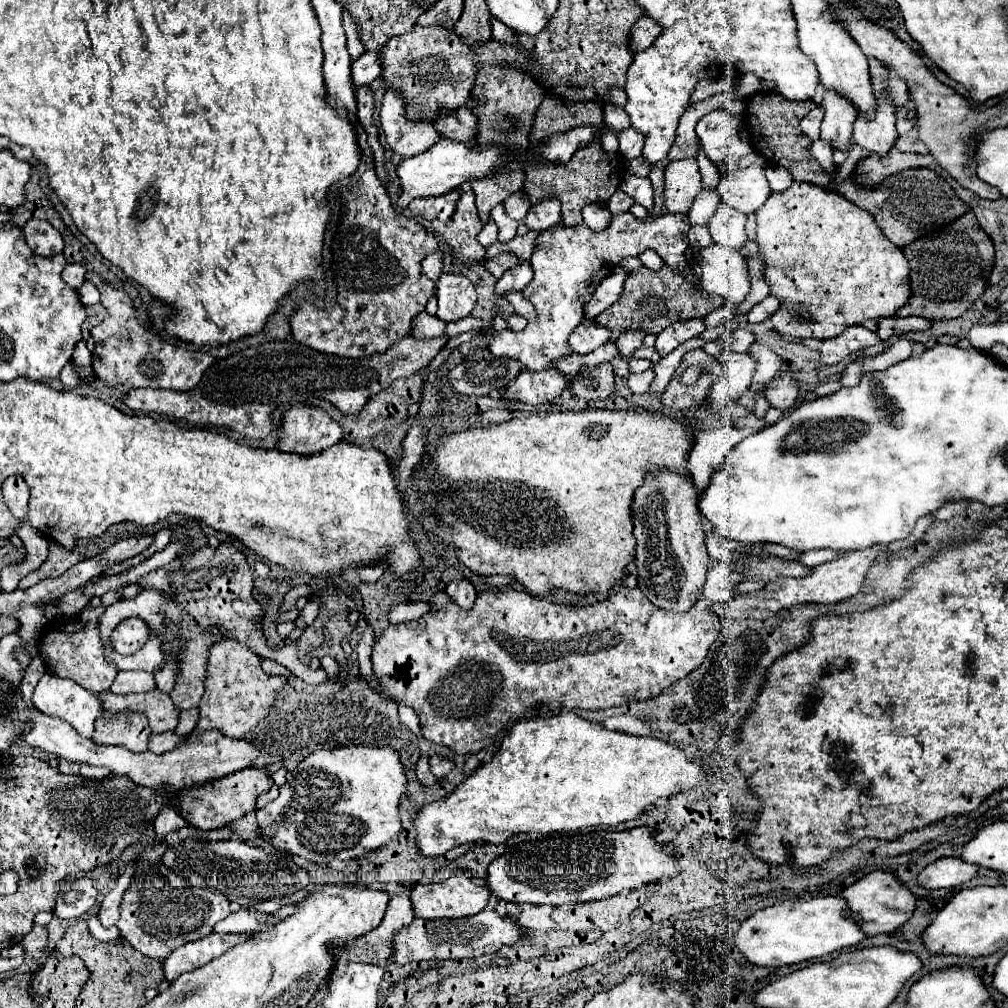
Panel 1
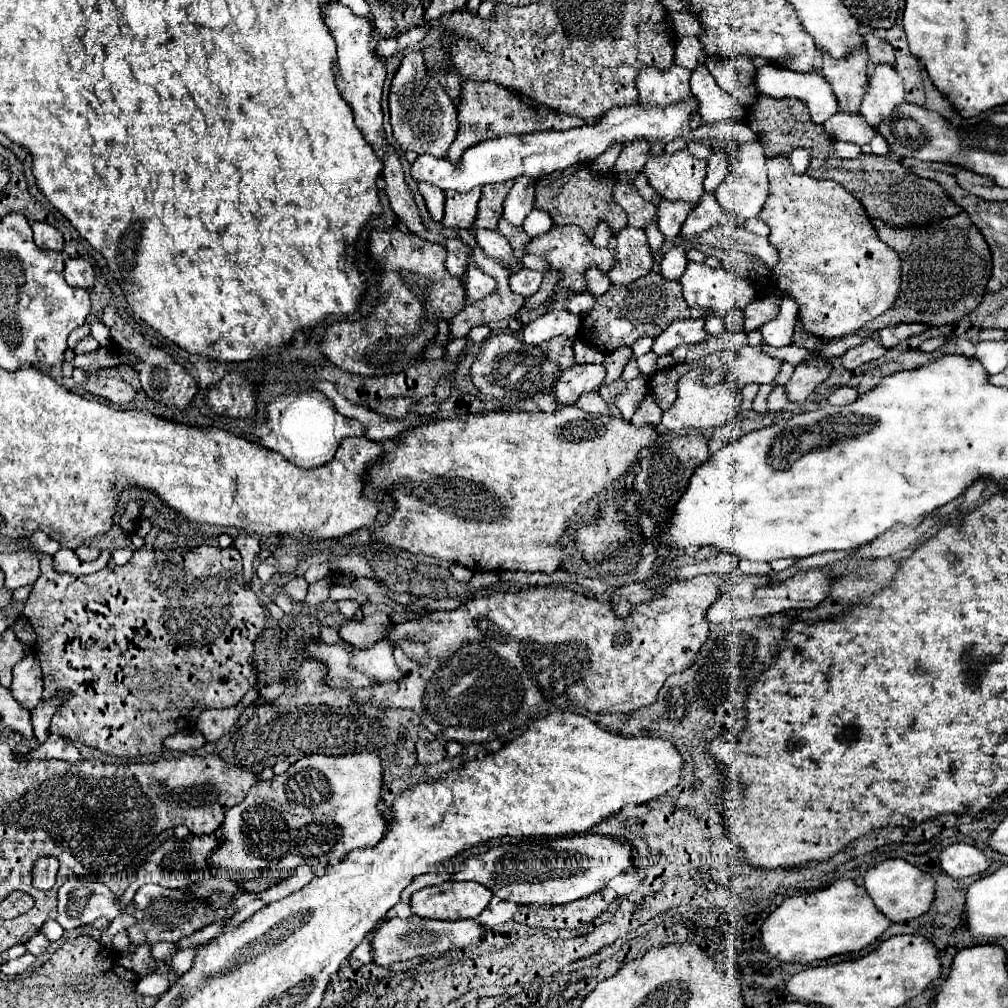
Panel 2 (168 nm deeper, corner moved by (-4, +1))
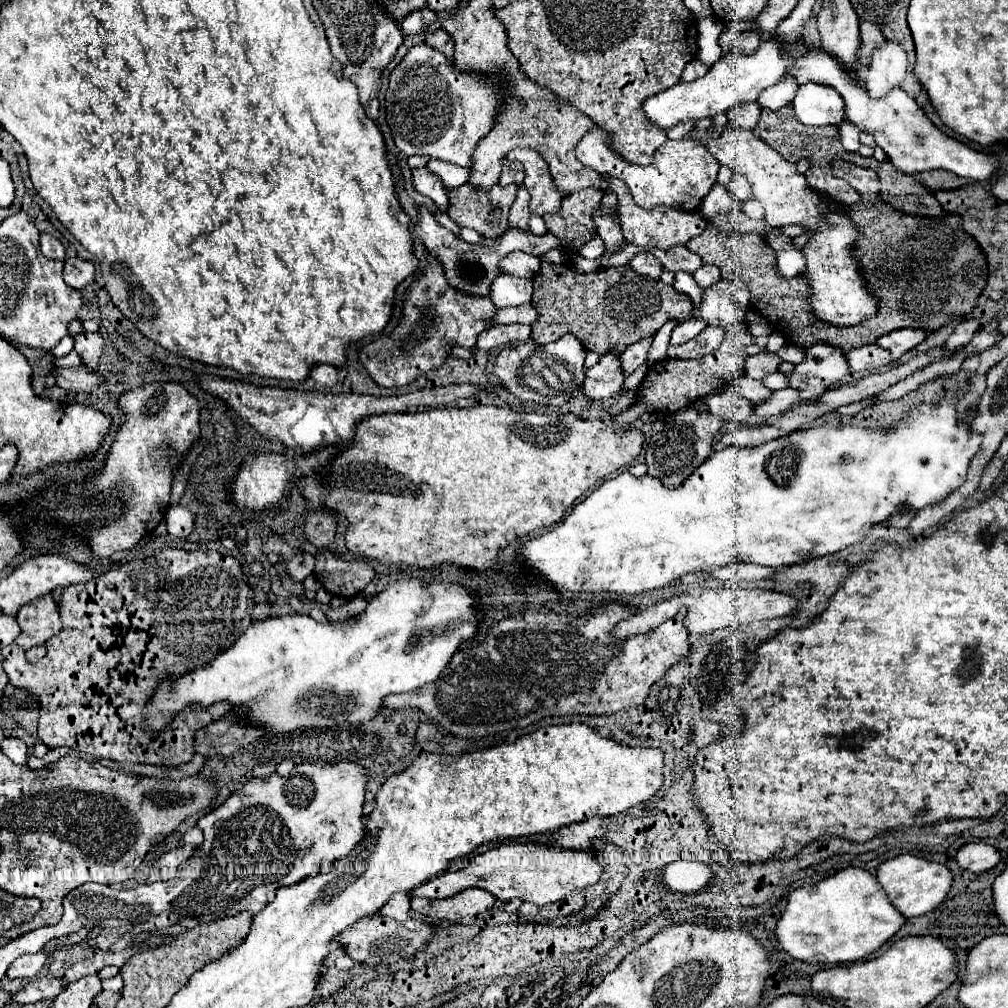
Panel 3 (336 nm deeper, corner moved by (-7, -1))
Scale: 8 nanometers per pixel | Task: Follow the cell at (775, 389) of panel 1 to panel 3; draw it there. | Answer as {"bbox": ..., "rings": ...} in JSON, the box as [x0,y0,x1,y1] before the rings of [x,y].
{"bbox":[787,342,849,402],"rings":[[[817,342],[807,350],[805,360],[793,368],[787,380],[791,388],[799,390],[803,402],[815,402],[847,372],[849,364],[843,350],[827,342]]]}

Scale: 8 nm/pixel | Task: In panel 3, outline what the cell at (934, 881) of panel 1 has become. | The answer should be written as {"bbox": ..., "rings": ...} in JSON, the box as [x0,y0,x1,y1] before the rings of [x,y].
{"bbox":[955,842,1001,874],"rings":[[[971,842],[971,844],[965,844],[963,848],[959,848],[955,860],[961,868],[975,872],[975,874],[981,874],[981,872],[995,868],[999,864],[1001,856],[999,856],[999,850],[991,844]]]}

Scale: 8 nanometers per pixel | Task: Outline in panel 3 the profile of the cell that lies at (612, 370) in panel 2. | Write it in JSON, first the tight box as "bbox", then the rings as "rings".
{"bbox":[621,336,653,374],"rings":[[[647,336],[635,344],[631,344],[623,354],[621,354],[621,366],[623,366],[623,372],[625,374],[631,374],[635,372],[641,364],[647,362],[647,352],[651,348],[651,342],[653,342],[653,336]]]}

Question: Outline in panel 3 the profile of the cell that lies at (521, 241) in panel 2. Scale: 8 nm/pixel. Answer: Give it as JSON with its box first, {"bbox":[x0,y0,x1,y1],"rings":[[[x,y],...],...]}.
{"bbox":[509,186,529,230],"rings":[[[521,186],[517,190],[517,196],[515,196],[515,202],[511,206],[511,212],[509,212],[509,226],[519,226],[523,230],[529,230],[529,192]]]}

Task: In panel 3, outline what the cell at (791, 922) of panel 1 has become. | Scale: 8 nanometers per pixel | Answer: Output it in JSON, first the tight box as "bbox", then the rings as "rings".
{"bbox":[777,868,907,964],"rings":[[[843,868],[819,882],[799,886],[777,922],[777,940],[795,960],[809,964],[855,962],[889,942],[907,918],[889,902],[877,876],[863,868]]]}

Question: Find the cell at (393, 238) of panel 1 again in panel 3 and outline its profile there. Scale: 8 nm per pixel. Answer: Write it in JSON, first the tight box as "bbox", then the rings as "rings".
{"bbox":[359,262,497,388],"rings":[[[433,262],[425,268],[425,272],[411,284],[409,292],[407,292],[407,302],[403,308],[403,318],[399,322],[399,326],[391,332],[391,336],[383,336],[367,346],[361,348],[361,356],[359,362],[369,370],[371,378],[385,388],[401,388],[411,384],[419,374],[427,374],[431,372],[435,366],[441,366],[449,354],[453,346],[465,346],[471,348],[477,344],[477,338],[483,330],[489,330],[493,326],[493,316],[497,312],[497,306],[489,300],[489,298],[475,298],[475,296],[467,296],[459,290],[455,290],[453,286],[449,286],[445,274],[443,274],[443,266],[439,262]]]}

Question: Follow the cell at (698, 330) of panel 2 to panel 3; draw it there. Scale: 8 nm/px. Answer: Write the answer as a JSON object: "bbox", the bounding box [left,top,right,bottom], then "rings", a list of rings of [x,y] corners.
{"bbox":[671,316,707,344],"rings":[[[693,316],[687,322],[681,322],[671,334],[671,344],[685,344],[687,340],[695,338],[705,326],[707,326],[707,322],[701,316]]]}

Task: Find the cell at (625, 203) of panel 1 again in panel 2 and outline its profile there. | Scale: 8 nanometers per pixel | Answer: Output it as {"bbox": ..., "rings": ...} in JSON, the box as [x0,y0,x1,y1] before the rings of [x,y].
{"bbox":[608,226,654,286],"rings":[[[624,226],[616,234],[616,250],[618,250],[618,264],[608,272],[612,286],[626,286],[650,272],[654,260],[644,230]]]}

